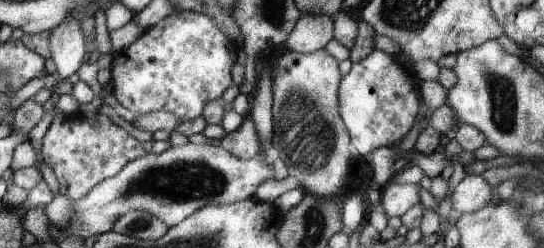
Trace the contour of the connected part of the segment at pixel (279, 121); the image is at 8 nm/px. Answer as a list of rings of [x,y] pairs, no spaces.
[[[325,48],[311,54],[302,54],[296,51],[285,51],[275,63],[275,71],[279,73],[273,77],[272,116],[273,141],[272,153],[280,157],[287,166],[288,175],[299,181],[305,193],[315,195],[321,199],[333,199],[339,195],[341,187],[345,185],[345,175],[349,171],[349,144],[350,133],[339,113],[339,61]]]

